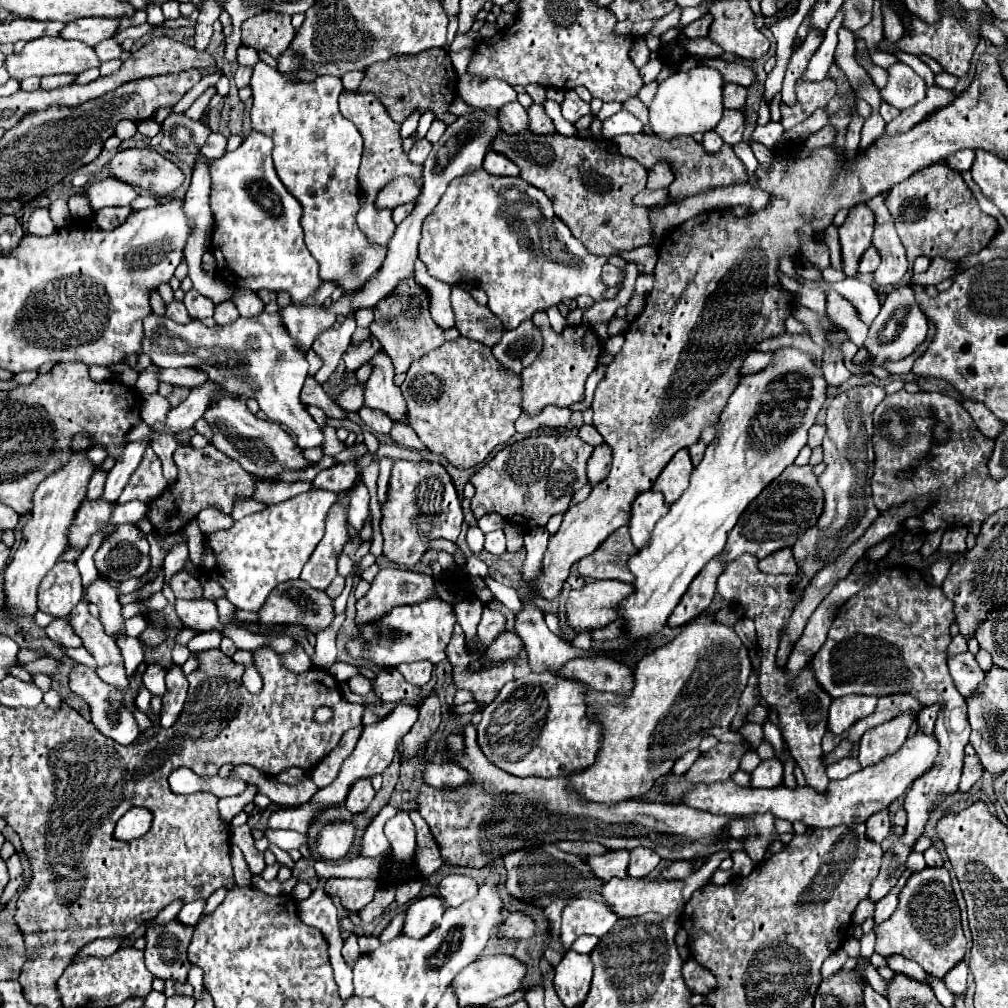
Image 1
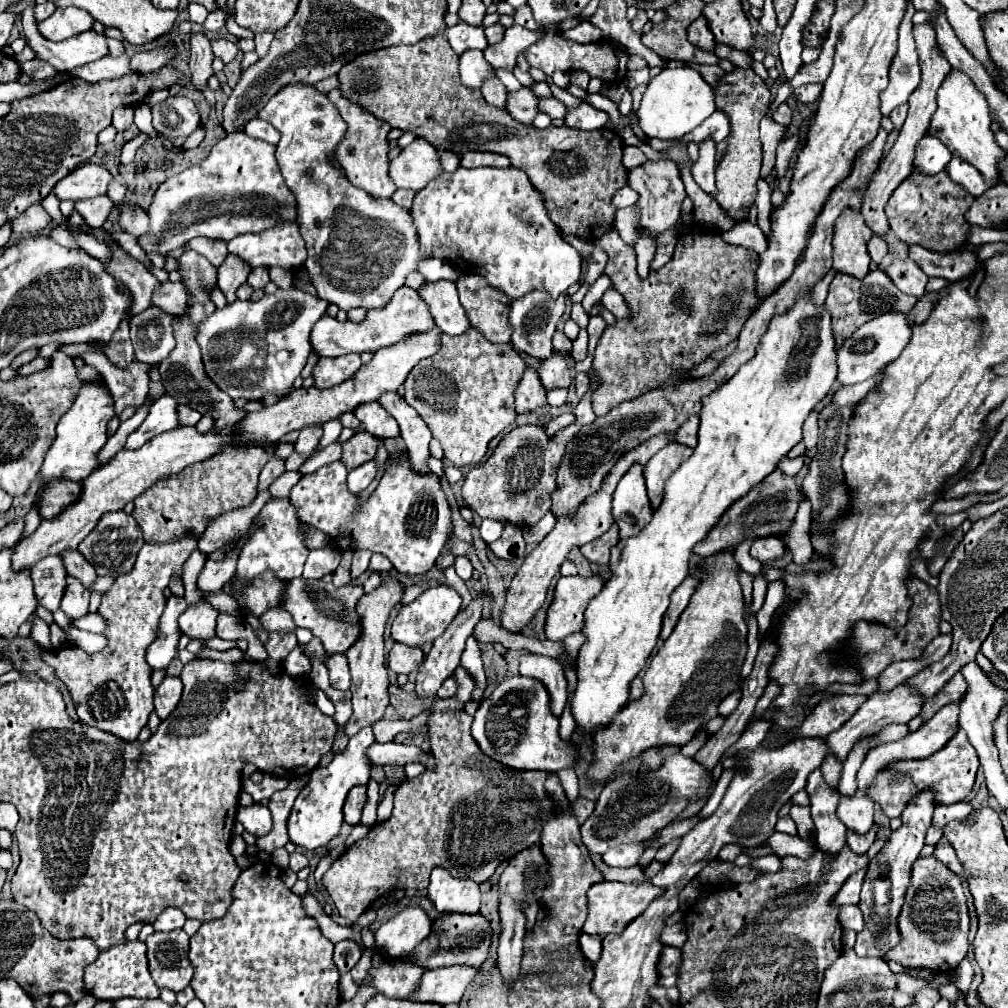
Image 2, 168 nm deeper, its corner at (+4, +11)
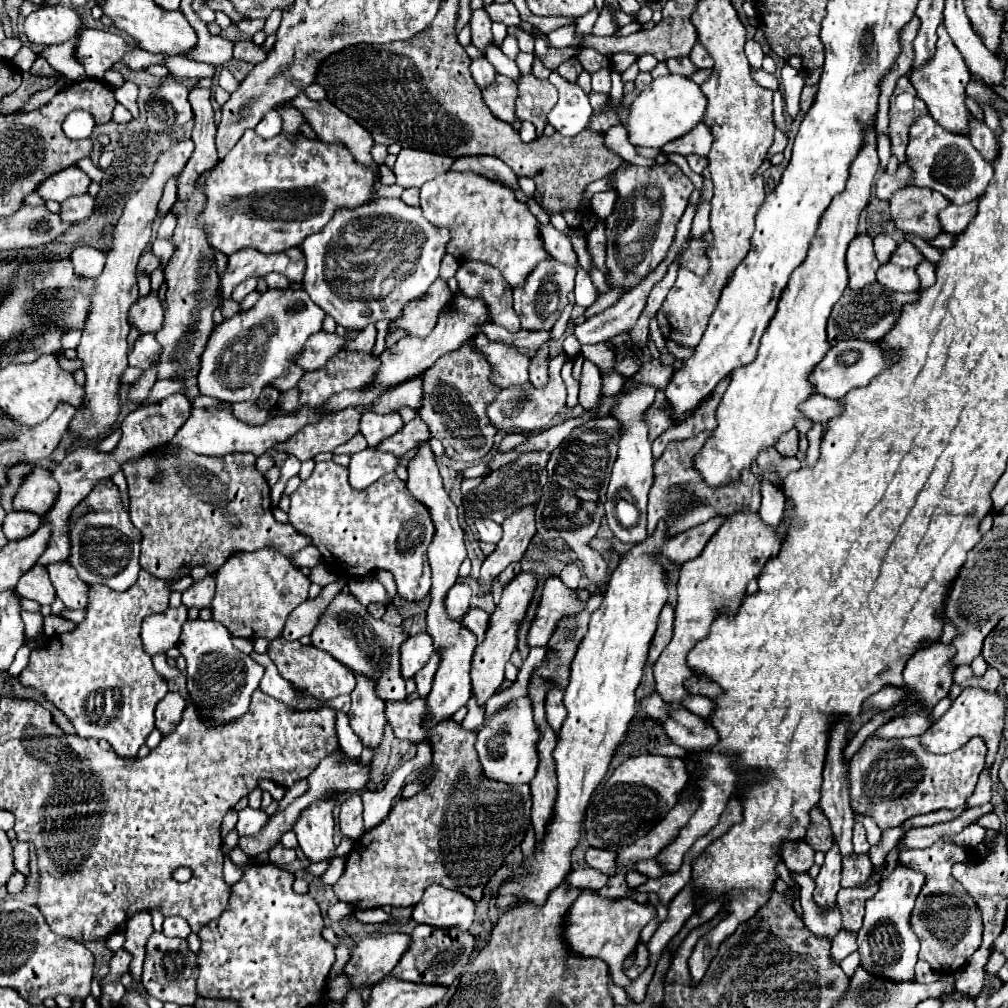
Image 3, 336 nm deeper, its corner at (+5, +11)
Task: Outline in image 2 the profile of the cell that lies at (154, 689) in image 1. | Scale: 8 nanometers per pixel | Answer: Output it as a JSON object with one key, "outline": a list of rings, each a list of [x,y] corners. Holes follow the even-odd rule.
{"outline":[[[171,596],[167,600],[167,608],[165,608],[163,616],[159,618],[157,636],[151,642],[151,646],[147,648],[147,662],[153,670],[167,668],[169,662],[177,656],[177,644],[181,638],[177,618],[179,618],[179,614],[185,612],[185,608],[187,608],[187,602],[183,598]]]}

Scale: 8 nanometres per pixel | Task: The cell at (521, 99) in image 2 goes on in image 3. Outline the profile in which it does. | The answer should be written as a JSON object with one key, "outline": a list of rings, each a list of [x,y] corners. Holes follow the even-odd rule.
{"outline":[[[498,74],[496,82],[490,88],[486,88],[482,92],[482,96],[484,96],[486,106],[490,108],[490,112],[496,118],[510,122],[510,124],[514,120],[518,120],[516,112],[514,112],[514,104],[516,104],[516,98],[518,98],[518,86],[512,78]]]}

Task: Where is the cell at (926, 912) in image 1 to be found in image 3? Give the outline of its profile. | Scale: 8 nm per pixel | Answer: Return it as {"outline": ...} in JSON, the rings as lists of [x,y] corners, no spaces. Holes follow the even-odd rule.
{"outline":[[[938,840],[924,850],[902,852],[900,862],[902,858],[906,858],[908,866],[926,876],[926,882],[916,898],[916,906],[910,916],[910,926],[920,940],[918,958],[926,960],[938,974],[954,974],[956,970],[962,968],[962,964],[966,964],[966,960],[980,948],[982,942],[980,912],[974,900],[962,888],[962,884],[958,884],[950,874],[954,858],[970,860],[970,854],[966,854],[966,848],[958,848],[954,844]]]}

